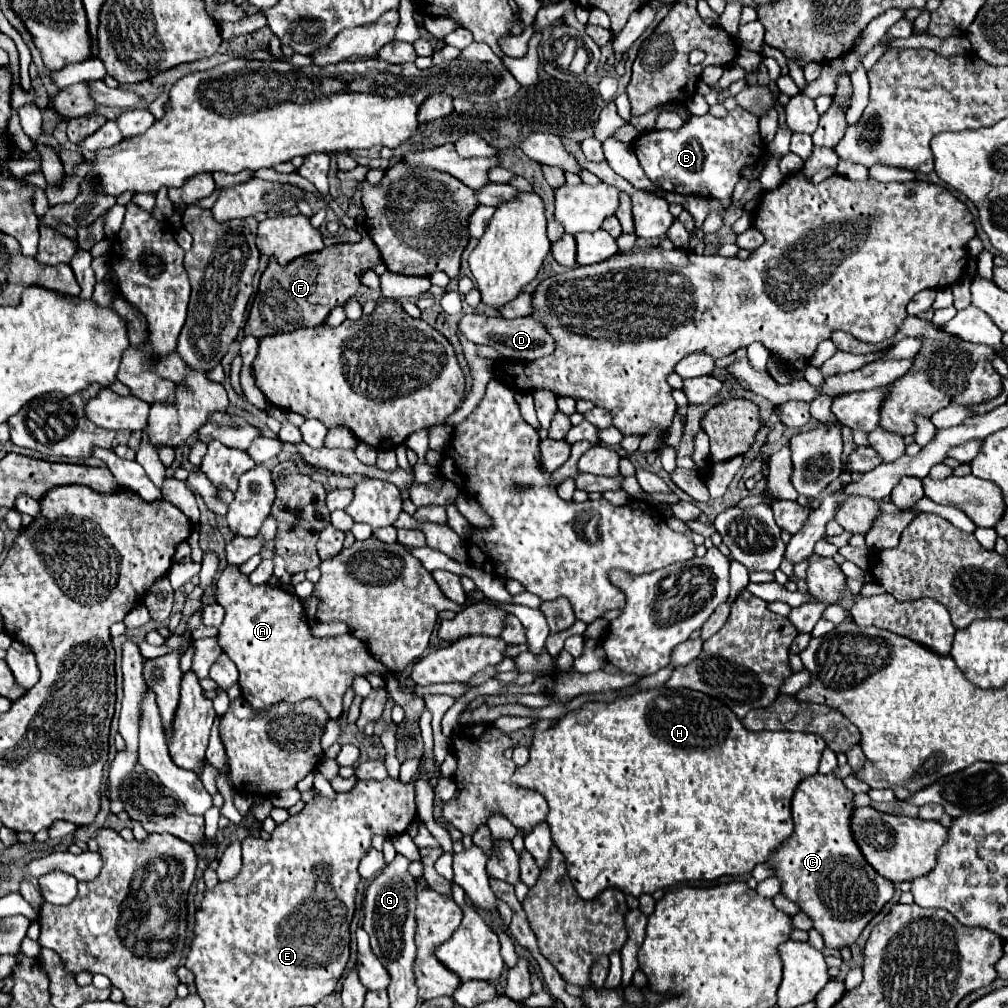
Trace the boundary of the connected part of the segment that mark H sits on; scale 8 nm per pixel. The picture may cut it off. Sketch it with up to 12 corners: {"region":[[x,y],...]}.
{"region":[[588,701],[512,781],[582,899],[752,873],[822,735]]}

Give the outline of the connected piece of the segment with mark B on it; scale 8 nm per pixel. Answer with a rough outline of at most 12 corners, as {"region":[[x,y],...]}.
{"region":[[690,115],[632,143],[656,187],[732,199],[766,153],[758,117]]}

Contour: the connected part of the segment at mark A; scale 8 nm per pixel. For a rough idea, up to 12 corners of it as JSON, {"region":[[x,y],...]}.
{"region":[[220,573],[218,641],[256,711],[390,673],[350,633],[312,637],[272,585]]}

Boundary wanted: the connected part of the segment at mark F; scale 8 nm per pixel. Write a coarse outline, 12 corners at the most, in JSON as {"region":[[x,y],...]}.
{"region":[[368,235],[270,259],[244,335],[320,325],[382,263]]}

